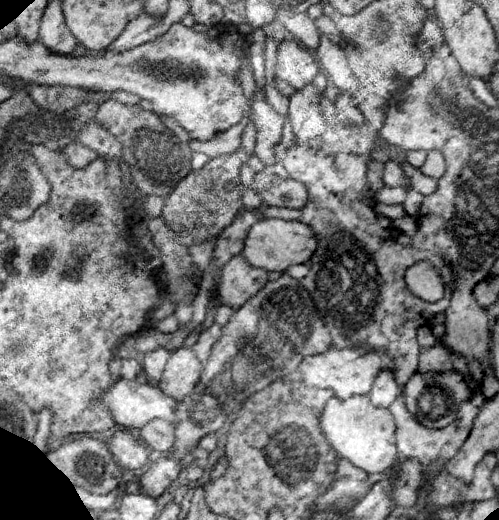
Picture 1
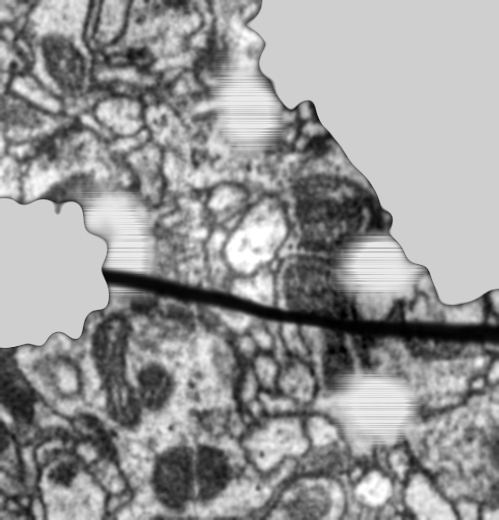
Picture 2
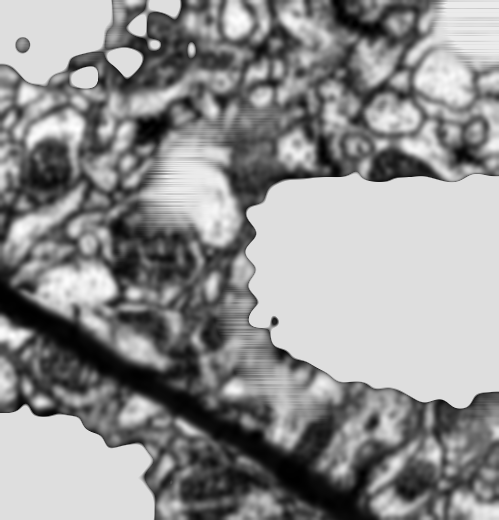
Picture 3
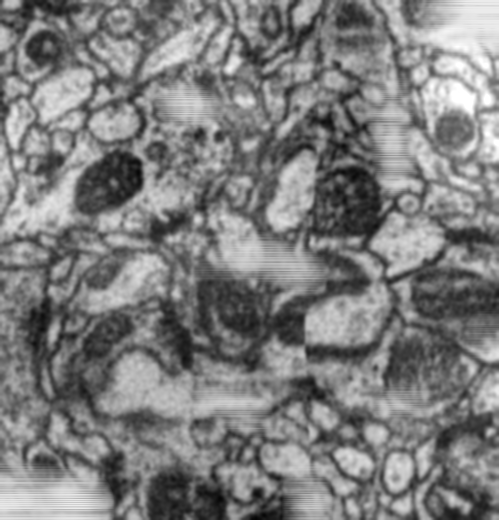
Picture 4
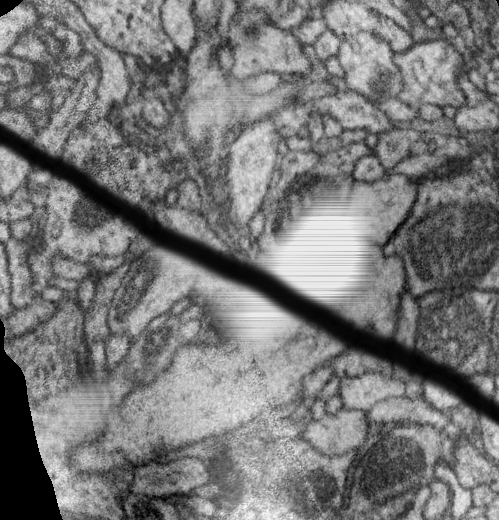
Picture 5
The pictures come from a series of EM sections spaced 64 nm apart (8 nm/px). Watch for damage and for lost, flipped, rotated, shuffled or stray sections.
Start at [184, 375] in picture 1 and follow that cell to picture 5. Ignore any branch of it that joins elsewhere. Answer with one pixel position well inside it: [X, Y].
[358, 360]

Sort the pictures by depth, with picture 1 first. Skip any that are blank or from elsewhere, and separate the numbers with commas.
1, 2, 3, 4, 5

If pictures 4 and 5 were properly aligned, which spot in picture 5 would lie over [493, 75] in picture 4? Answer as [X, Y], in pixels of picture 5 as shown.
[397, 15]

